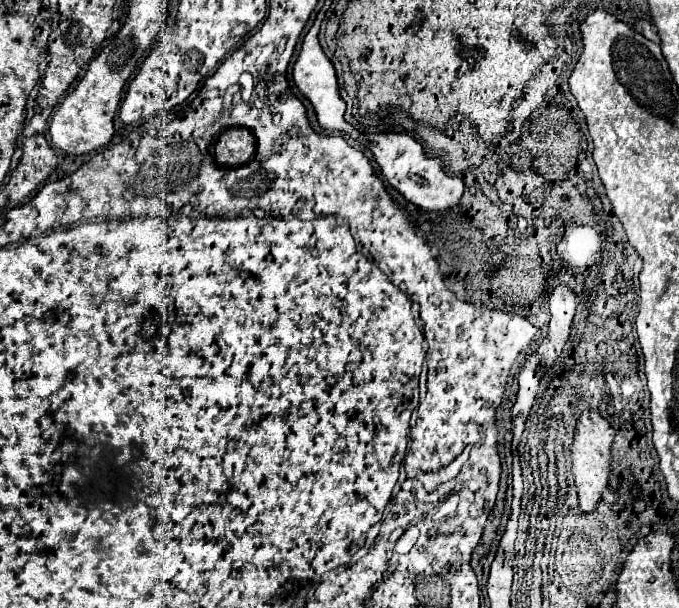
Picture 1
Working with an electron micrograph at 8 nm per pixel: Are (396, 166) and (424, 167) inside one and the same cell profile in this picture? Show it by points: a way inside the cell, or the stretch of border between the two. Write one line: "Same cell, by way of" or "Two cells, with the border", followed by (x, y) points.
Same cell, by way of (400, 162)

